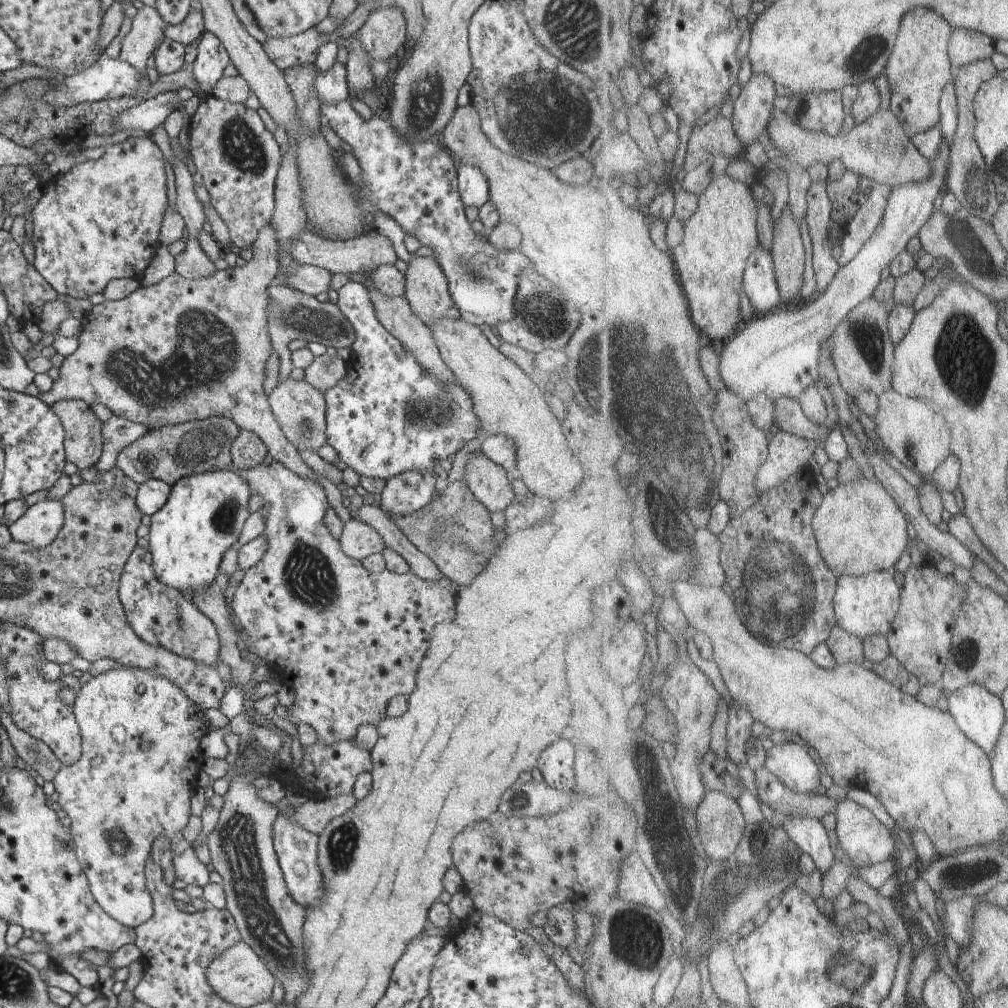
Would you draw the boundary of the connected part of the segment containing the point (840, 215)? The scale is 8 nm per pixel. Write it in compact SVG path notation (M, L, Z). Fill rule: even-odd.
M848 171L844 178L830 181L829 193L835 204L833 219L846 230L856 214L871 199L871 194L879 185L877 180Z

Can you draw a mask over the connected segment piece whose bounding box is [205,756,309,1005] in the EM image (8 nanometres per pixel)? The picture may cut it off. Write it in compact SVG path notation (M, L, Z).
M237 756L235 762L233 764L230 764L230 774L232 774L233 777L230 779L228 790L223 796L224 802L223 807L220 811L218 823L216 824L214 830L210 832L210 834L207 836L205 843L208 845L209 853L211 856L211 863L209 867L212 870L216 870L216 872L218 872L218 874L222 876L222 882L220 884L222 885L222 888L224 889L226 895L225 908L228 909L228 912L230 912L232 918L234 918L237 929L241 934L241 940L244 941L248 946L250 946L250 948L254 950L254 952L264 961L264 964L268 967L268 970L270 970L270 972L274 975L277 984L280 984L281 987L285 990L283 1000L287 1002L288 1005L292 1005L299 997L299 994L304 994L305 990L309 987L309 972L304 970L304 967L307 966L307 956L305 955L305 946L302 944L305 939L302 936L302 924L304 924L304 920L306 920L306 911L302 905L294 902L294 900L292 900L292 897L289 895L283 877L283 872L280 868L277 854L273 845L273 824L276 820L277 815L279 814L279 810L274 804L261 799L256 792L256 788L254 787L254 785L252 785L252 781L257 777L261 776L261 774L271 777L274 767L275 761L271 758L264 757L261 765L259 767L256 767L255 769L252 769L252 761L249 756Z

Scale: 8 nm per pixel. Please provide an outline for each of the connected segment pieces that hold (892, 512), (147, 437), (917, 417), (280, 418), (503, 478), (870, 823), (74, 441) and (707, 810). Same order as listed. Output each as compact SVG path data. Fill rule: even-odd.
M865 478L859 483L840 484L836 489L829 490L826 502L823 502L822 508L818 510L818 514L815 514L814 528L821 553L839 578L846 575L859 577L873 572L893 570L910 548L910 541L913 540L908 532L910 528L908 516L898 506L894 495L886 490L884 483L877 479Z
M208 417L199 421L186 421L179 425L166 425L158 430L148 430L117 456L116 466L135 483L160 479L173 485L182 477L206 471L232 467L231 446L241 431L233 417Z
M892 389L881 396L881 413L879 433L887 442L889 450L894 453L906 466L925 475L932 476L946 461L952 457L952 426L946 426L944 416L921 398L910 398L906 394Z
M291 376L286 378L286 380L277 384L269 394L268 405L285 438L298 450L308 448L308 450L317 452L318 448L328 444L325 396L310 383L305 380L295 380Z
M482 450L472 452L468 458L463 480L470 492L491 514L506 510L515 495L506 469L490 460Z
M845 800L837 812L840 844L860 868L871 867L896 857L898 841L890 830L870 808L858 802Z
M82 399L55 402L51 409L65 429L66 458L82 470L97 465L103 454L102 421Z
M711 791L701 804L696 816L700 836L708 852L716 861L725 861L730 856L737 854L742 841L746 838L746 829L750 825L740 799L724 791Z

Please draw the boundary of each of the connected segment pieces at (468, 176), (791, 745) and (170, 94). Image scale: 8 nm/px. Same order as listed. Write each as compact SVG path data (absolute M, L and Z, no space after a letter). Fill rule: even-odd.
M458 163L458 183L459 195L466 208L479 209L489 201L489 184L478 167Z
M798 738L775 745L769 751L767 767L797 793L823 791L820 758L812 748Z
M166 91L129 108L118 118L119 130L140 129L154 131L166 122L167 118L181 106L177 91Z

